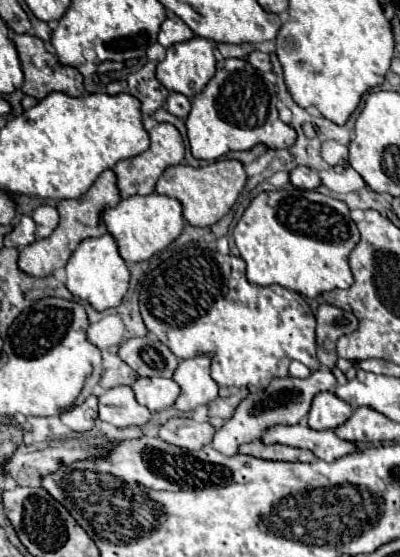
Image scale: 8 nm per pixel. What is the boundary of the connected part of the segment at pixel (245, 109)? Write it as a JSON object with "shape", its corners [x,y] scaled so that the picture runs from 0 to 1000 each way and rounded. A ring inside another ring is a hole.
{"shape":[[[565,104],[565,108],[555,108],[545,115],[545,126],[530,136],[530,144],[485,176],[480,197],[475,197],[470,215],[465,215],[475,269],[480,269],[485,284],[540,287],[540,284],[560,280],[570,269],[620,269],[645,255],[670,262],[670,266],[690,266],[690,269],[695,266],[725,266],[740,255],[740,233],[725,223],[700,215],[690,183],[695,183],[695,172],[685,165],[685,154],[660,144],[650,126],[640,126],[630,115],[620,115],[605,104]]]}

